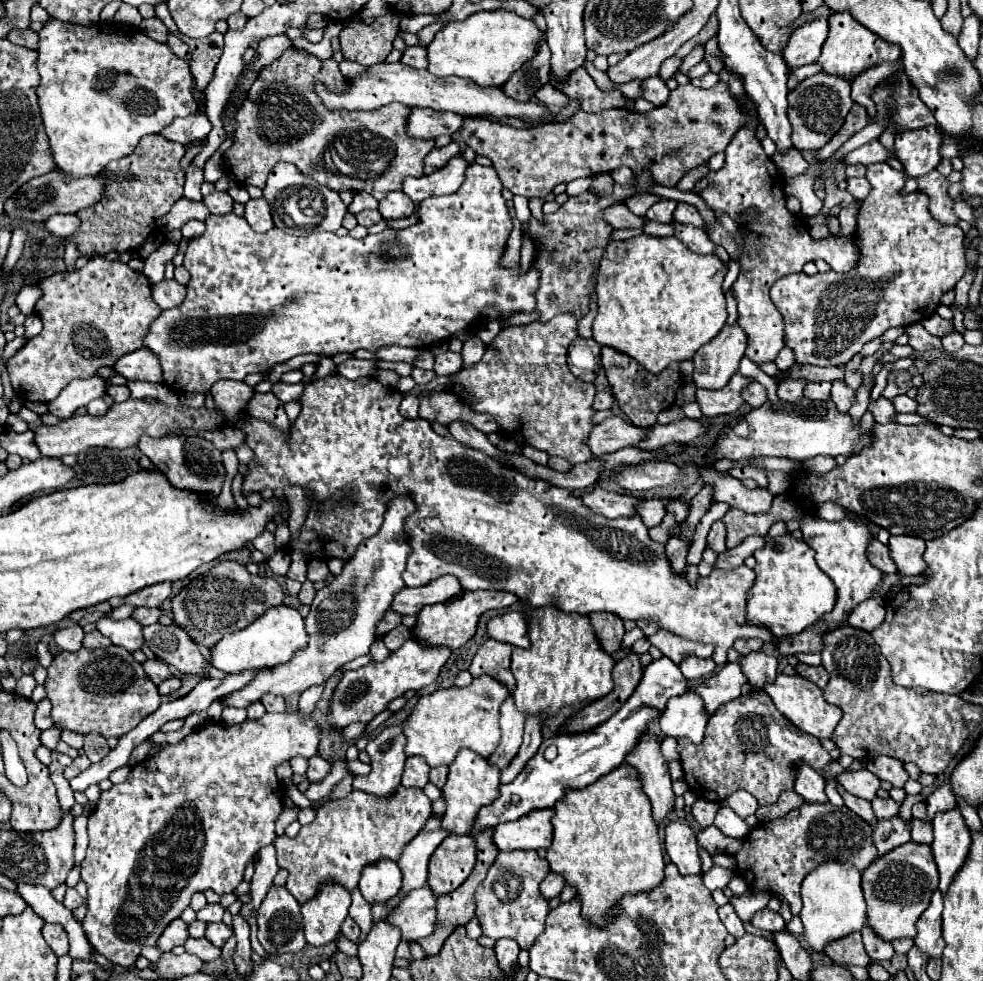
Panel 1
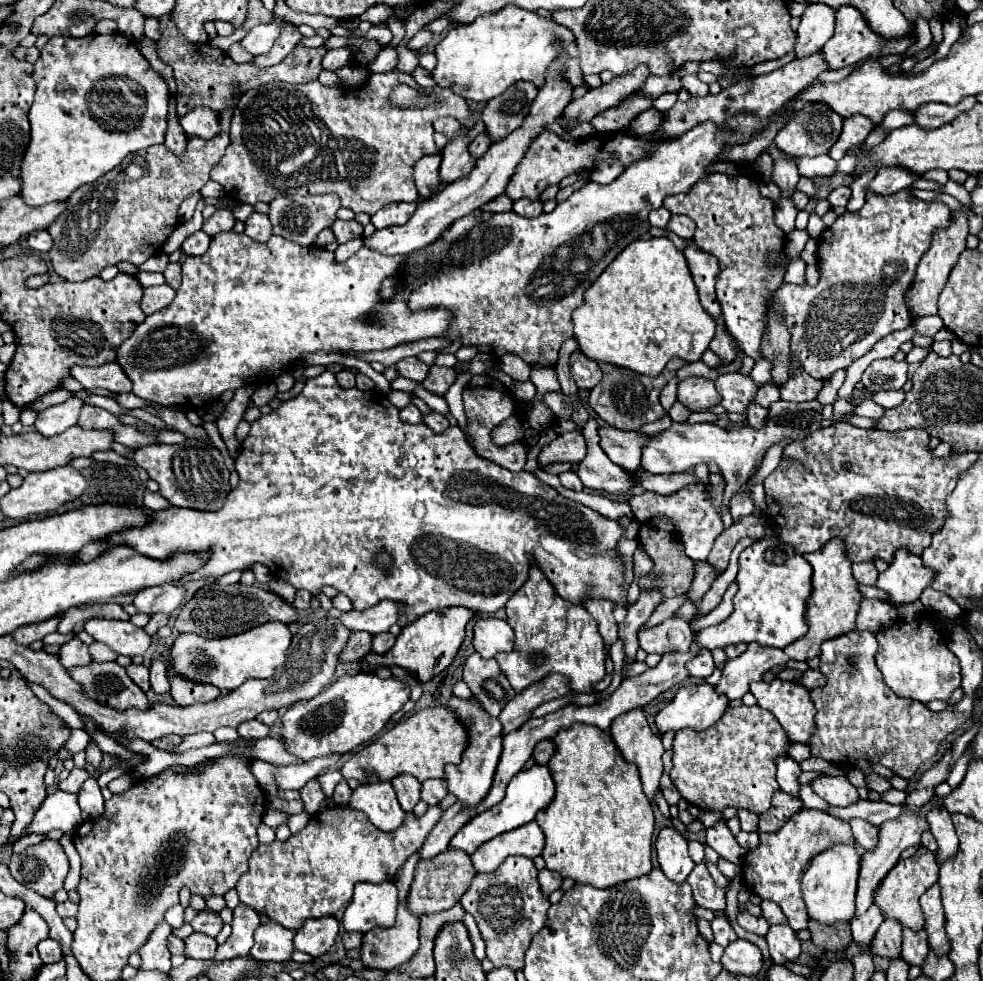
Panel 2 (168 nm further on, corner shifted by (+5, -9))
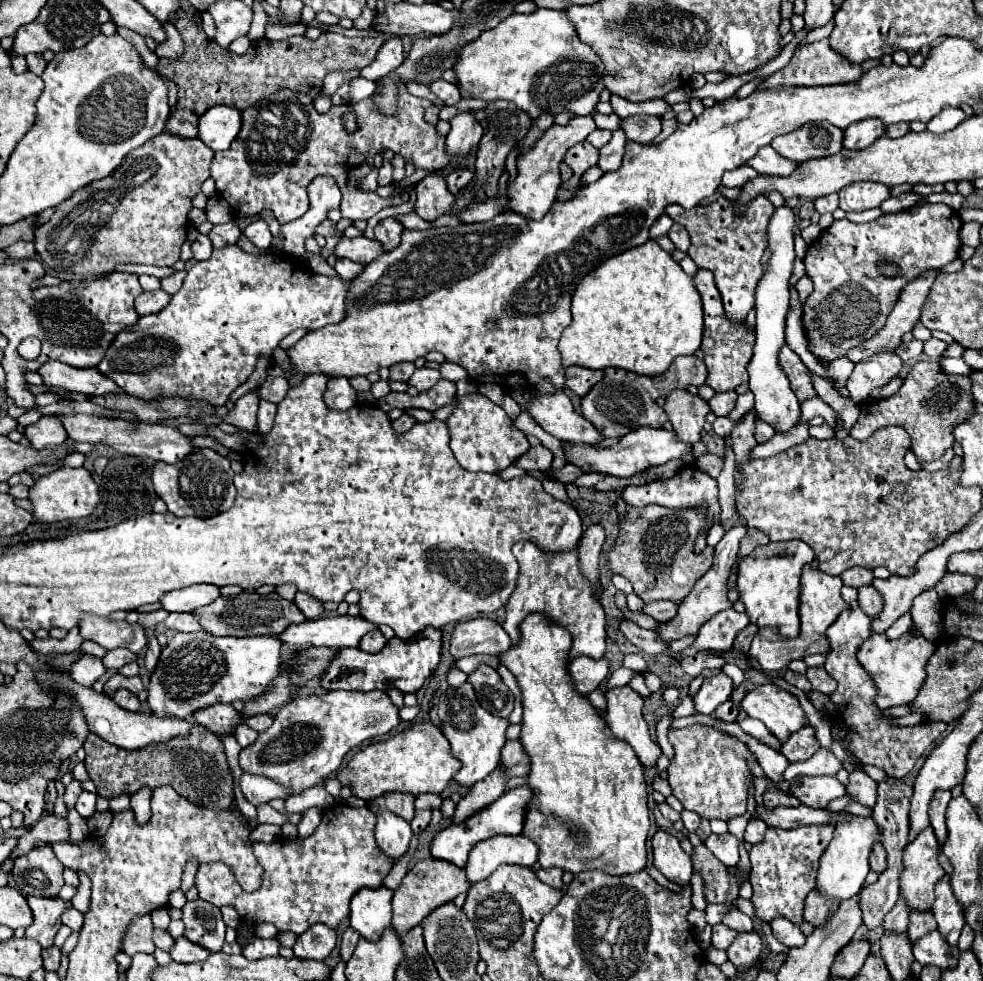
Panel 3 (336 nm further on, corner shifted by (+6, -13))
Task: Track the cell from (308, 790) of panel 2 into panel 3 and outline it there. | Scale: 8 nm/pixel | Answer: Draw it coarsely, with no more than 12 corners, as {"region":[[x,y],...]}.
{"region":[[317,807],[307,809],[299,821],[299,837],[311,835],[321,821]]}

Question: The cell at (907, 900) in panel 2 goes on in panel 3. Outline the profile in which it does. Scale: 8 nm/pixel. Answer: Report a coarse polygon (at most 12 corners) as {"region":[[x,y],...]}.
{"region":[[927,827],[905,847],[899,893],[909,909],[929,911],[945,875]]}

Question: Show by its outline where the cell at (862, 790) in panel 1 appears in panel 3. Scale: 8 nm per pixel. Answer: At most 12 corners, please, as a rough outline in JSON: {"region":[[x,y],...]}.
{"region":[[795,777],[789,793],[825,807],[845,795],[835,777]]}

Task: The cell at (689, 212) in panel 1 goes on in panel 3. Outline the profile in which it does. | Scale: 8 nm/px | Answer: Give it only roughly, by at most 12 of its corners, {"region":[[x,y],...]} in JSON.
{"region":[[673,225],[667,235],[673,245],[687,253],[689,235],[683,225]]}

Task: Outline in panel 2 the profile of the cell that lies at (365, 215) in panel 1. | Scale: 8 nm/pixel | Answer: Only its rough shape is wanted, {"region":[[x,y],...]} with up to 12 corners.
{"region":[[336,219],[330,229],[336,243],[362,237],[362,225]]}

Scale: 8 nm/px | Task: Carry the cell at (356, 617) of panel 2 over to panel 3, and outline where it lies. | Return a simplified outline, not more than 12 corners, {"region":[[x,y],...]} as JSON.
{"region":[[321,617],[289,625],[281,641],[301,651],[357,647],[379,629],[363,617]]}

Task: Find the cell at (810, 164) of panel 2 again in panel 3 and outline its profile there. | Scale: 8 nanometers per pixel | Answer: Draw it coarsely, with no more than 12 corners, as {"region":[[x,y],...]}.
{"region":[[769,145],[749,165],[761,175],[787,177],[799,163],[781,157]]}

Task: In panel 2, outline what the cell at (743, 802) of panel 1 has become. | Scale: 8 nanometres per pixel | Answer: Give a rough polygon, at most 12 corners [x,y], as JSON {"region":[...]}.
{"region":[[740,809],[742,831],[758,831],[758,815]]}

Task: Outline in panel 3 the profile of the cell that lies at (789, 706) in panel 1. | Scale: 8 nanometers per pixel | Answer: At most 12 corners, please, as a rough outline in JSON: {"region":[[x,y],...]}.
{"region":[[773,683],[741,707],[781,743],[807,723],[799,699]]}

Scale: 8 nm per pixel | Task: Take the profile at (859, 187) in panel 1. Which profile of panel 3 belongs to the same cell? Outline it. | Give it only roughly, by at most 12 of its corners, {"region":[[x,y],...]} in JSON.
{"region":[[825,195],[815,201],[815,209],[823,213],[833,213],[839,209],[839,197]]}

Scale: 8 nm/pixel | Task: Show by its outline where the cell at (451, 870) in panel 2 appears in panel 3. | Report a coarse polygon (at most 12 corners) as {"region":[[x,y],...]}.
{"region":[[417,861],[393,895],[393,929],[419,925],[471,887],[467,873]]}

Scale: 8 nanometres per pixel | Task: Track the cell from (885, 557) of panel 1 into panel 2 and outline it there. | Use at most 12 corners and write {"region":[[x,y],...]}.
{"region":[[870,563],[852,565],[852,575],[862,585],[874,585],[878,571]]}

